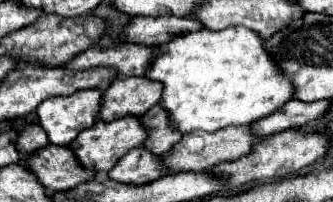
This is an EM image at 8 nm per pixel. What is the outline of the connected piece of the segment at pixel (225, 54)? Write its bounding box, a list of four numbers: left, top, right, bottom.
[146,26,294,134]

